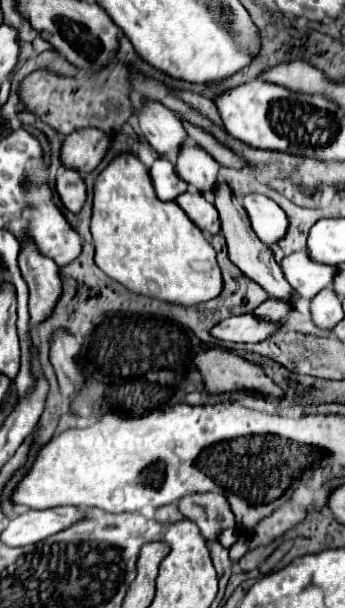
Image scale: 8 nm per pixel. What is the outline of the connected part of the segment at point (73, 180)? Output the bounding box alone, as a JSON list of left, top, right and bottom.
[56,170,86,214]

